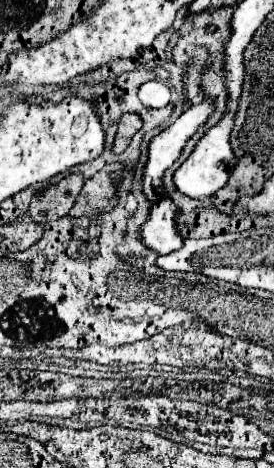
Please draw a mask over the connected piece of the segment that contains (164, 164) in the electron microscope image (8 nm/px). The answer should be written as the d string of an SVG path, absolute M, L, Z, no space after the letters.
M207 99L197 105L191 105L171 127L167 127L161 135L153 137L149 145L149 161L145 165L145 177L143 177L145 195L149 195L149 187L155 189L157 183L163 183L165 171L181 157L187 141L197 133L199 127L207 123L213 111L215 111L215 103Z

